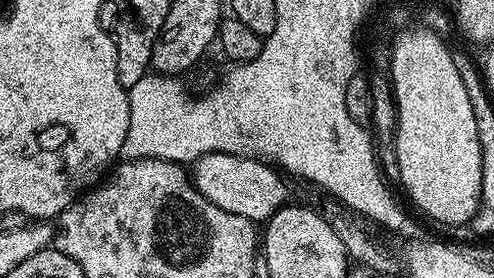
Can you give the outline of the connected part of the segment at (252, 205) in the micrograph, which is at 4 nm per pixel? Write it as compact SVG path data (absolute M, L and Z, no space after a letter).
M220 151L205 155L192 166L192 181L211 205L219 205L219 209L227 209L227 213L252 219L258 225L264 224L279 208L290 202L289 187L281 180L282 172L256 157L228 155Z

